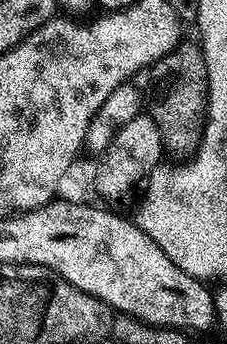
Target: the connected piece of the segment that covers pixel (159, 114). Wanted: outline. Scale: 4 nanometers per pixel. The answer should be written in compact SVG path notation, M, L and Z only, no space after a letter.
M181 40L150 66L151 73L152 90L146 93L146 109L158 123L165 146L169 150L193 150L200 142L208 106L208 72L204 50L195 40Z

